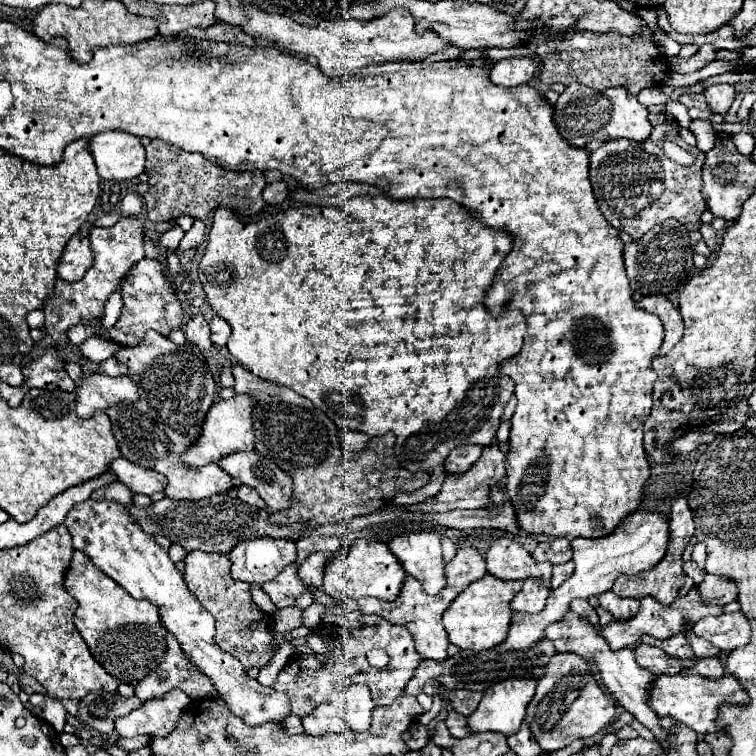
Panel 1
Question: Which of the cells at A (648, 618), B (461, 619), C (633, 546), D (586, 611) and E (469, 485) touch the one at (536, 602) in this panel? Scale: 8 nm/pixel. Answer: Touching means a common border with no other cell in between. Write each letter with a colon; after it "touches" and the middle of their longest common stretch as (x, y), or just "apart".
A: apart
B: touches (513, 597)
C: touches (538, 612)
D: apart
E: apart

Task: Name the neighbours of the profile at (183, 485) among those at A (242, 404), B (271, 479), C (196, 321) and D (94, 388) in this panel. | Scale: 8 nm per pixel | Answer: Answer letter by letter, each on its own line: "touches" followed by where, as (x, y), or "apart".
A: touches (194, 442)
B: touches (227, 472)
C: touches (195, 344)
D: touches (124, 401)

